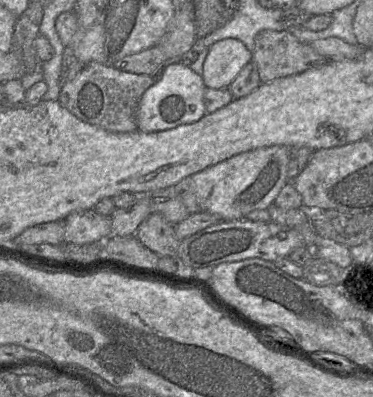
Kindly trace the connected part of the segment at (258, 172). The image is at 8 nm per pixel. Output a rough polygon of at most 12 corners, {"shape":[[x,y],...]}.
{"shape":[[290,148],[237,154],[191,176],[221,221],[268,209]]}

